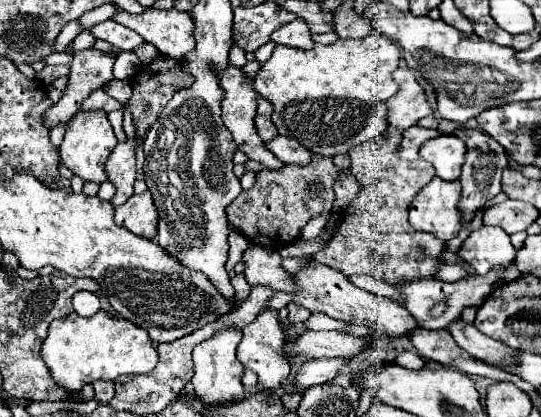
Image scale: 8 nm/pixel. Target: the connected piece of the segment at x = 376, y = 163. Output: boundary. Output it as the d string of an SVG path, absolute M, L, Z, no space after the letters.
M400 67L394 73L394 81L400 85L400 91L386 101L390 113L390 125L384 135L360 143L348 151L352 159L350 171L356 175L362 191L344 211L342 221L326 245L326 249L314 255L314 261L322 265L330 265L332 269L342 271L344 275L366 273L378 281L396 283L398 279L422 279L434 277L440 265L462 265L468 275L476 275L474 269L458 257L458 253L448 253L446 243L436 239L430 233L414 231L408 223L408 207L410 201L418 195L418 191L432 181L434 167L422 161L420 167L412 167L410 163L402 161L396 151L402 141L404 129L416 125L418 119L432 115L432 107L426 99L422 85L416 81L414 73L408 67Z

